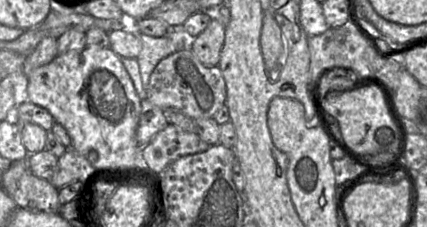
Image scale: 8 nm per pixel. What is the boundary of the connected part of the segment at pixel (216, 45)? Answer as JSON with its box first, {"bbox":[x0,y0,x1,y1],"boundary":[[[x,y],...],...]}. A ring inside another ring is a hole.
{"bbox":[190,17,225,66],"boundary":[[[214,17],[196,38],[192,39],[190,50],[206,66],[217,66],[225,39],[225,27]]]}

